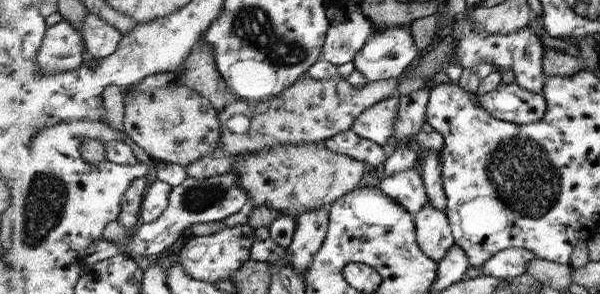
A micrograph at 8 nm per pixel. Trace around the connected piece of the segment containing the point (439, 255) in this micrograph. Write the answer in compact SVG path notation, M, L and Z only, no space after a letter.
M427 203L415 216L417 229L416 240L433 261L439 263L455 246L452 226L448 221L448 214L443 209L435 209Z

